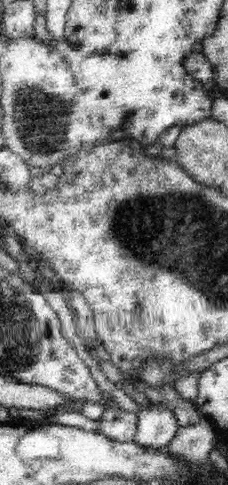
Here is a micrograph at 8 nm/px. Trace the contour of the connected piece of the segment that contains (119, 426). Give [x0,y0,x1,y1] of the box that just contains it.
[99,408,138,442]

